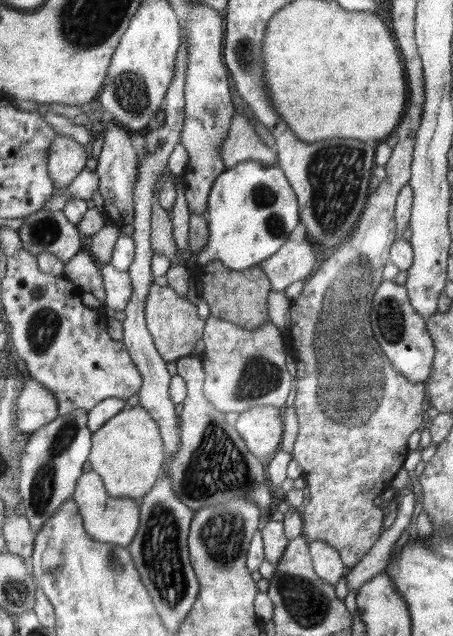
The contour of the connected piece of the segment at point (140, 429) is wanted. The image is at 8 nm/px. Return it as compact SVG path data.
M139 404L132 408L125 407L120 410L120 413L105 422L104 426L92 433L88 460L91 462L92 471L101 476L105 489L112 498L128 497L141 500L158 480L163 470L163 464L165 464L165 448L157 422L152 420L150 414Z

